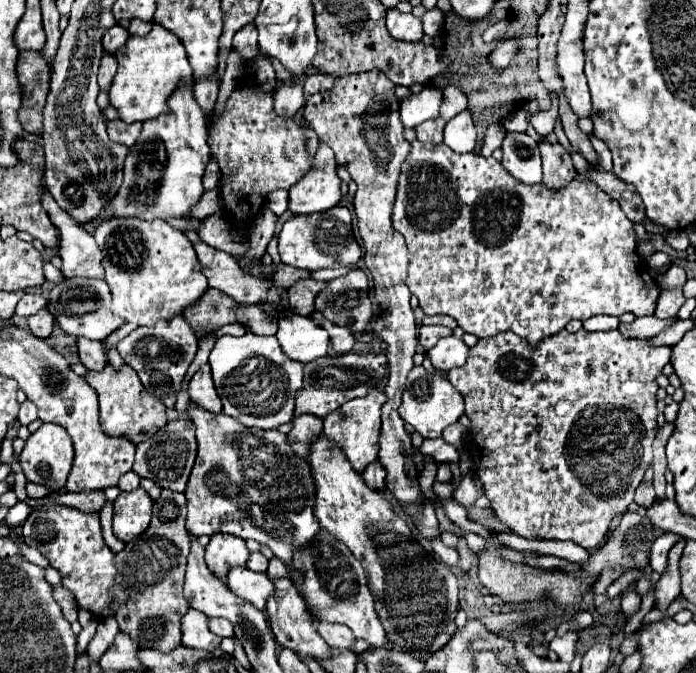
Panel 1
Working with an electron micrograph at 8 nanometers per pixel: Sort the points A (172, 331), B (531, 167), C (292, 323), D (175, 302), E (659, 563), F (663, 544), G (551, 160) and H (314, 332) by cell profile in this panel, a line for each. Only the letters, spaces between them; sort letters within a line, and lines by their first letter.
A
B
C H
D
E F
G

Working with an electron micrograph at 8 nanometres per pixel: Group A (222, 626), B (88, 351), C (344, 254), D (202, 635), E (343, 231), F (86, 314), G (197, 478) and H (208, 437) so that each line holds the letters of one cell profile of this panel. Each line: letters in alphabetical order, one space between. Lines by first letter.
A
B
C E
D
F
G H

